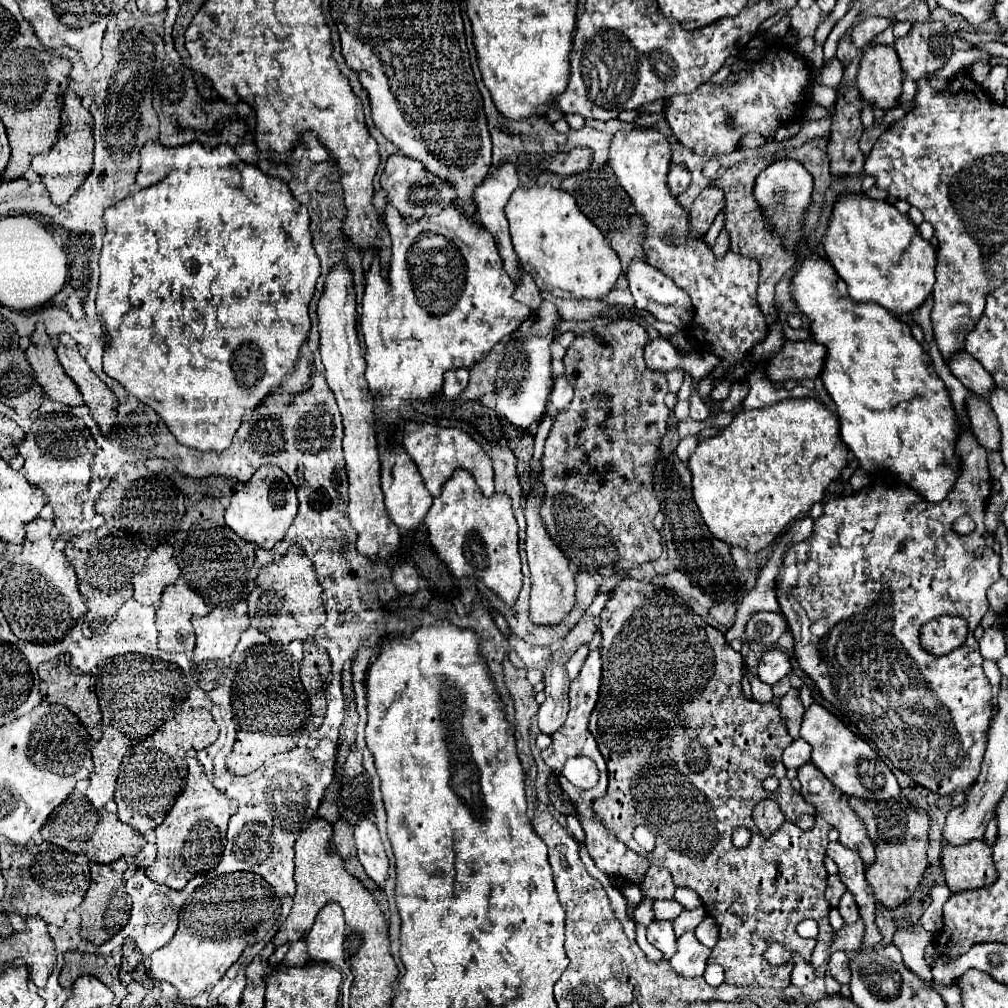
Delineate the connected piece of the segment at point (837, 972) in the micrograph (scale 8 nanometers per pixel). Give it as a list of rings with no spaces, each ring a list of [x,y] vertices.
[[[837,951],[831,955],[829,963],[827,963],[827,971],[829,975],[841,983],[841,985],[847,985],[849,983],[849,967],[847,967],[847,955],[843,951]]]

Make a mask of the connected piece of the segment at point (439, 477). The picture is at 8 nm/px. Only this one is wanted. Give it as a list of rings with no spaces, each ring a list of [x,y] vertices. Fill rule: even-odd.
[[[407,421],[403,427],[403,447],[411,461],[415,463],[425,487],[433,497],[441,495],[441,485],[453,475],[455,469],[465,469],[471,473],[481,489],[483,495],[493,493],[493,467],[491,459],[487,459],[485,451],[481,445],[461,429],[447,429],[447,427],[437,427],[437,425],[427,425],[427,423],[413,423]]]

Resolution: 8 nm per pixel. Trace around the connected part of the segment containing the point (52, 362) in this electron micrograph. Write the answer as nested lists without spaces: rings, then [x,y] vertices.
[[[37,323],[37,329],[31,335],[31,347],[27,349],[27,361],[31,363],[39,385],[43,387],[43,391],[47,393],[47,397],[51,401],[59,401],[69,407],[83,405],[79,389],[65,375],[65,371],[55,355],[55,347],[53,347],[49,335],[45,333],[43,323]]]

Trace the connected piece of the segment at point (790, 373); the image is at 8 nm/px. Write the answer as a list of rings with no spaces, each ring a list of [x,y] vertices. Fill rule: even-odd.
[[[787,341],[769,361],[767,377],[771,381],[817,379],[825,363],[825,345],[817,341]]]

